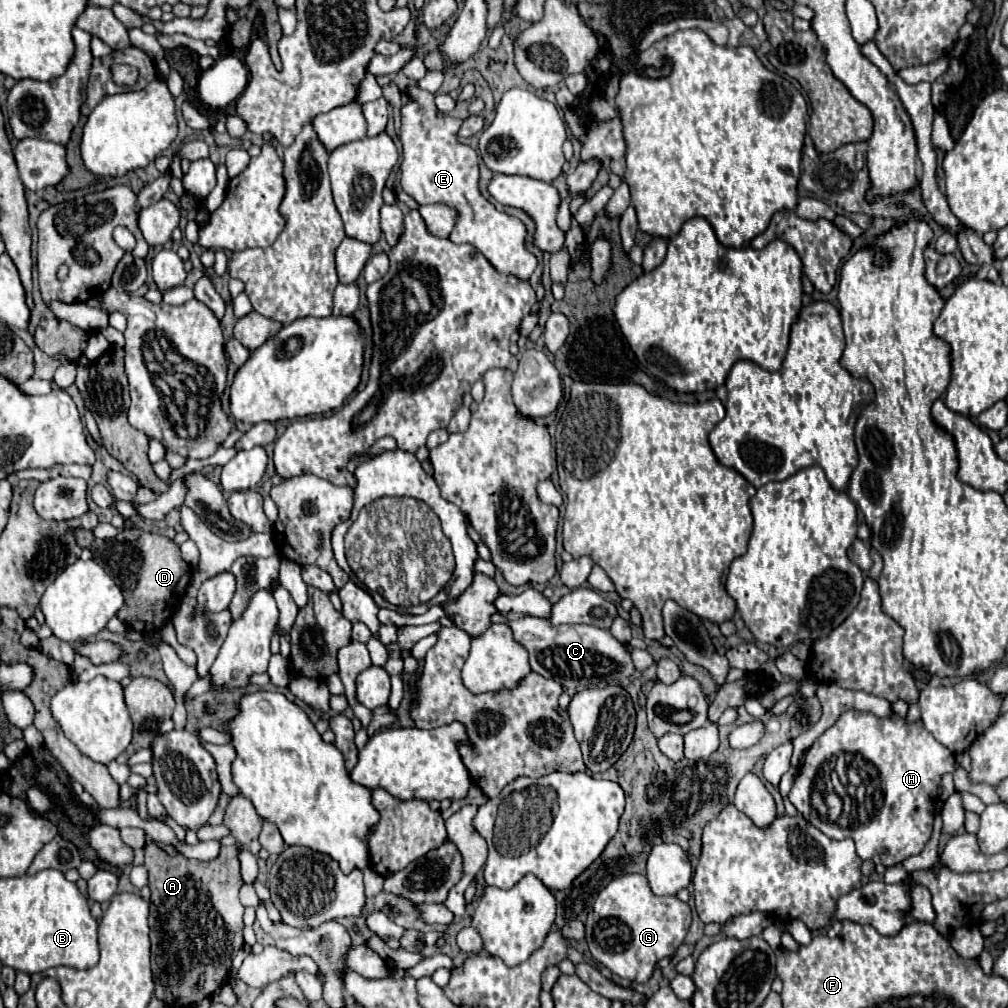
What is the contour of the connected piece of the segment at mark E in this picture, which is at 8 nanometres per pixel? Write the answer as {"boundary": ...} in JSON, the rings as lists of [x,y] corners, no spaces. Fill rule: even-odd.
{"boundary":[[[411,87],[409,91],[411,103],[401,109],[403,113],[403,125],[401,125],[401,143],[403,143],[403,161],[401,161],[401,187],[407,195],[411,195],[419,205],[429,205],[429,203],[443,203],[457,211],[457,223],[455,229],[451,231],[449,239],[453,243],[471,243],[477,247],[483,257],[503,275],[515,275],[517,279],[529,279],[531,273],[537,267],[535,255],[531,255],[523,241],[525,241],[525,225],[507,213],[501,213],[491,205],[479,191],[479,163],[477,163],[477,153],[463,143],[457,143],[457,131],[461,127],[461,119],[453,117],[437,117],[437,107],[433,101],[433,95],[427,91],[421,91],[419,87]]]}

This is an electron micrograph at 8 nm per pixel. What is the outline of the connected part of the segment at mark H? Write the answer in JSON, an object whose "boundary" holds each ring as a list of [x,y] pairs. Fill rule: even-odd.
{"boundary":[[[847,711],[839,721],[829,727],[807,751],[801,771],[789,791],[789,801],[797,811],[819,831],[831,839],[851,837],[861,859],[881,863],[885,867],[897,865],[909,855],[923,851],[931,837],[933,809],[939,797],[941,777],[955,771],[953,753],[943,747],[925,727],[923,721],[909,723],[905,717],[891,713],[889,717],[877,717],[869,711]],[[851,753],[851,765],[857,769],[863,785],[867,787],[861,799],[861,811],[857,811],[857,827],[841,827],[837,823],[823,821],[811,805],[813,781],[819,767],[833,755]]]}

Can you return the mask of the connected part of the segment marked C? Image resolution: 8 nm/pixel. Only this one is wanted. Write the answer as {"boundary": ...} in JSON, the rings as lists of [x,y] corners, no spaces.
{"boundary":[[[493,615],[493,623],[507,623],[515,639],[529,653],[531,671],[543,675],[545,679],[555,679],[565,689],[591,689],[591,687],[607,687],[613,683],[621,683],[635,673],[635,665],[629,653],[629,645],[615,639],[609,629],[591,627],[591,625],[561,625],[553,629],[547,619],[541,617],[525,617],[517,621],[507,621],[505,615]]]}

